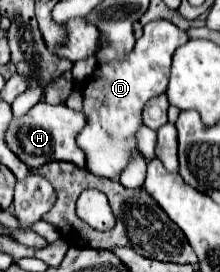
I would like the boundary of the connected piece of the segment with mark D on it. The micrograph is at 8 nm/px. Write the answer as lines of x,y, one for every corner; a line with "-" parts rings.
152,20
144,26
142,38
136,40
136,46
122,60
98,64
82,92
82,112
86,116
86,126
76,138
78,146
86,154
88,172
110,180
120,180
122,170
132,162
134,154
138,154
136,132
142,126
144,104
166,92
172,54
186,42
186,32
182,32
172,22

